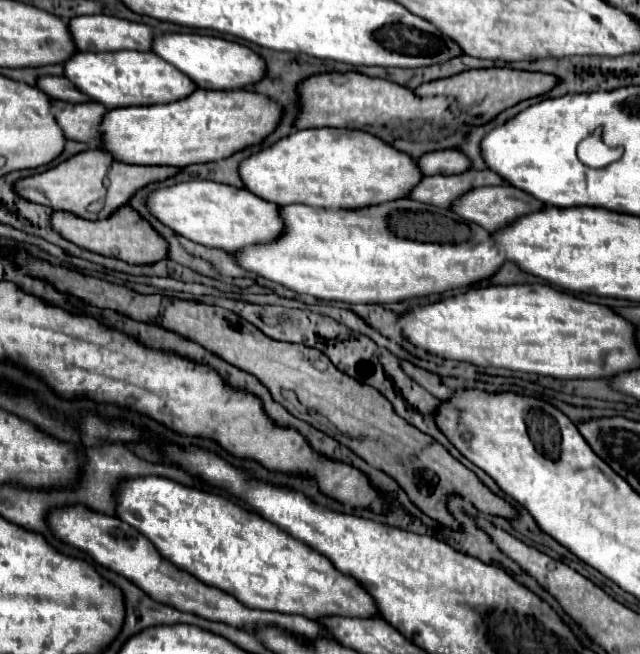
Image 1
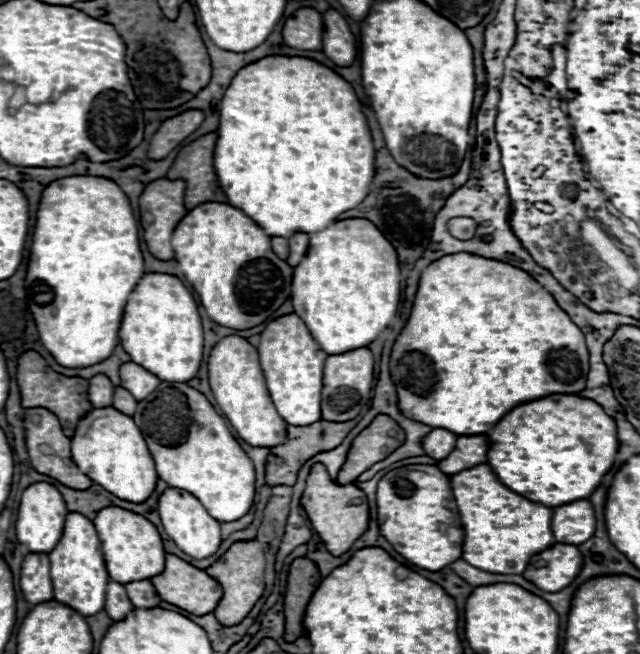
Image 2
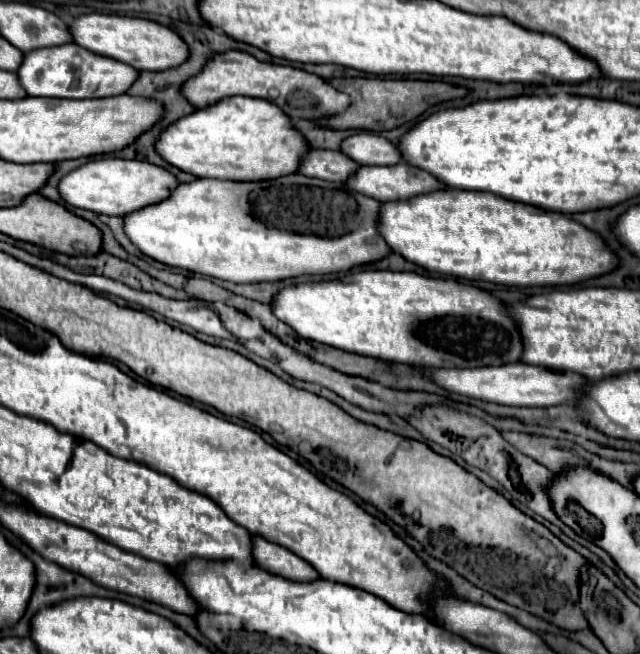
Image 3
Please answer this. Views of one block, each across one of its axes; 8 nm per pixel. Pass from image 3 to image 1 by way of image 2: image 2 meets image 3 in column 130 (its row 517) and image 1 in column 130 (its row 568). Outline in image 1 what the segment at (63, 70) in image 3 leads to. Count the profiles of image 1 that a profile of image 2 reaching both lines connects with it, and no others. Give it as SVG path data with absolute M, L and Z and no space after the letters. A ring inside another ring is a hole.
M78 52L64 64L64 74L76 88L80 88L80 92L108 106L108 110L166 104L186 98L196 90L196 84L188 76L180 74L180 70L176 70L174 66L168 66L168 62L156 58L156 54L152 52Z

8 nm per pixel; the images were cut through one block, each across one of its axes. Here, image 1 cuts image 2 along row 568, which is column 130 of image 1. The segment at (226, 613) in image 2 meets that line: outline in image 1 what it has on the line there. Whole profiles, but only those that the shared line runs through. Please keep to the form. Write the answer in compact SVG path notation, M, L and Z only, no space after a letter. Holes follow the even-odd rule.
M124 206L124 208L116 210L110 218L96 220L96 222L84 220L70 212L54 212L52 226L66 240L74 242L80 248L86 248L86 250L102 254L102 256L118 258L128 264L154 264L154 262L164 260L168 254L168 242L132 206Z

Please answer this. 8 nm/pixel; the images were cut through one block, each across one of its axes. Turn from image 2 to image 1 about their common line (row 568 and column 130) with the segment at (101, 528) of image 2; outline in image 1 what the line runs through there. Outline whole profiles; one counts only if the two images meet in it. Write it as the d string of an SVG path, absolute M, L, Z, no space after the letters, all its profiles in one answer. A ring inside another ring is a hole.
M198 88L188 98L170 104L156 106L136 106L136 108L114 108L104 118L102 150L112 150L116 158L124 158L132 164L152 164L152 166L176 166L184 168L190 164L206 164L228 158L248 146L264 142L278 126L282 118L280 104L266 94L252 90L202 90Z

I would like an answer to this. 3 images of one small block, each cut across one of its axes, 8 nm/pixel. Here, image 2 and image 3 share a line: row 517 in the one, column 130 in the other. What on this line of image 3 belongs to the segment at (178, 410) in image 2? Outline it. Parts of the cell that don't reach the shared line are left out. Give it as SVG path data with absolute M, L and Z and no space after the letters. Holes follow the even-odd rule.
M286 174L286 176L278 176L272 180L260 180L260 182L234 182L234 180L214 180L214 178L196 178L192 182L180 182L172 194L166 200L160 200L156 204L148 204L144 208L138 208L136 214L124 214L124 232L128 236L128 240L146 256L154 258L156 262L168 264L168 266L176 266L176 268L184 268L188 272L196 272L196 274L204 274L204 276L214 276L220 280L228 280L228 282L266 282L266 280L284 280L284 278L296 278L296 276L318 276L318 274L330 274L330 272L346 272L358 264L368 264L374 260L384 258L386 254L390 254L390 248L384 244L384 240L378 236L376 232L376 218L378 218L378 210L380 210L380 202L372 200L364 194L358 194L354 190L350 190L348 186L342 186L338 182L328 182L328 180L320 180L320 178L308 178L304 174Z

